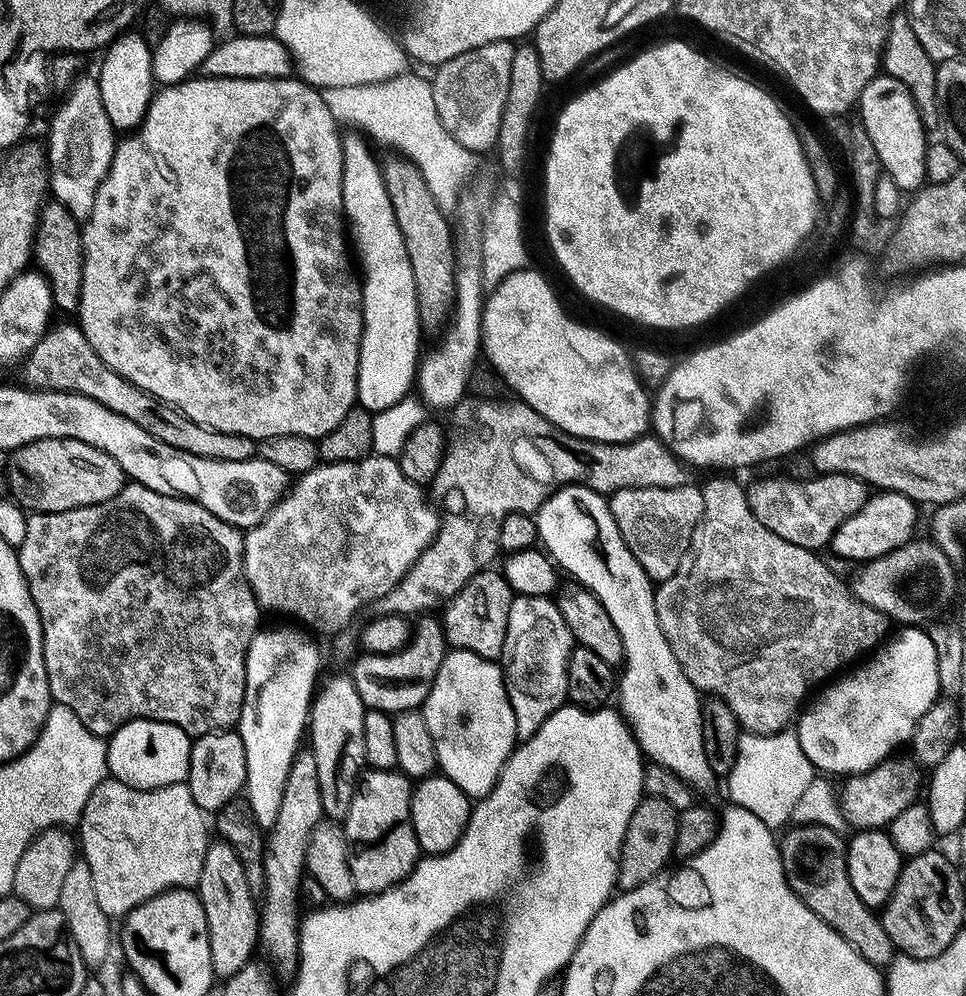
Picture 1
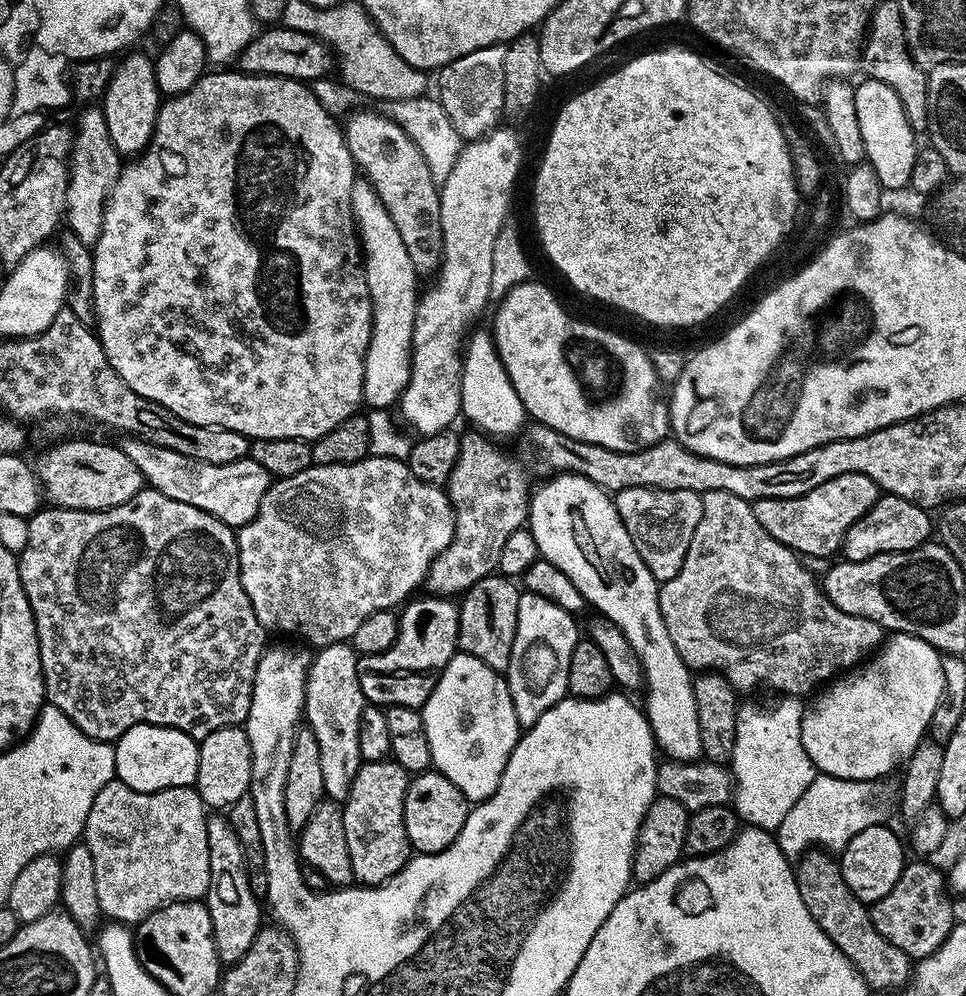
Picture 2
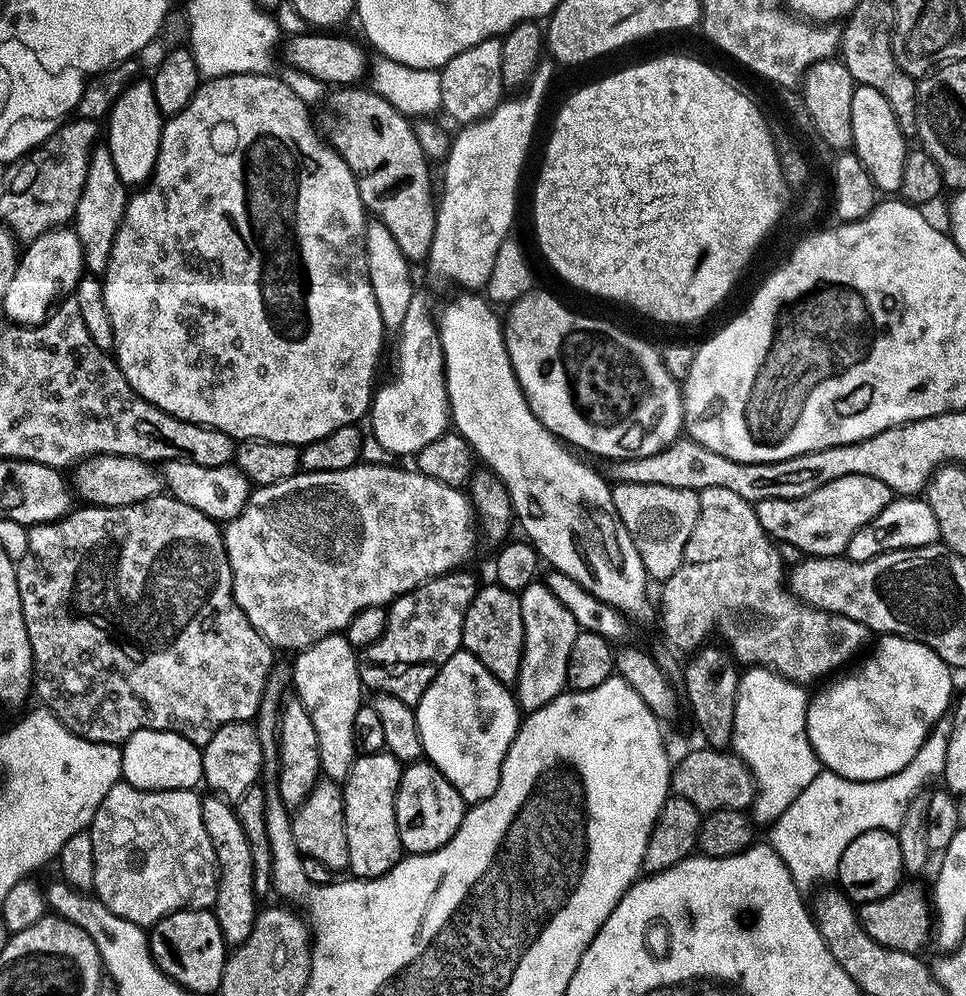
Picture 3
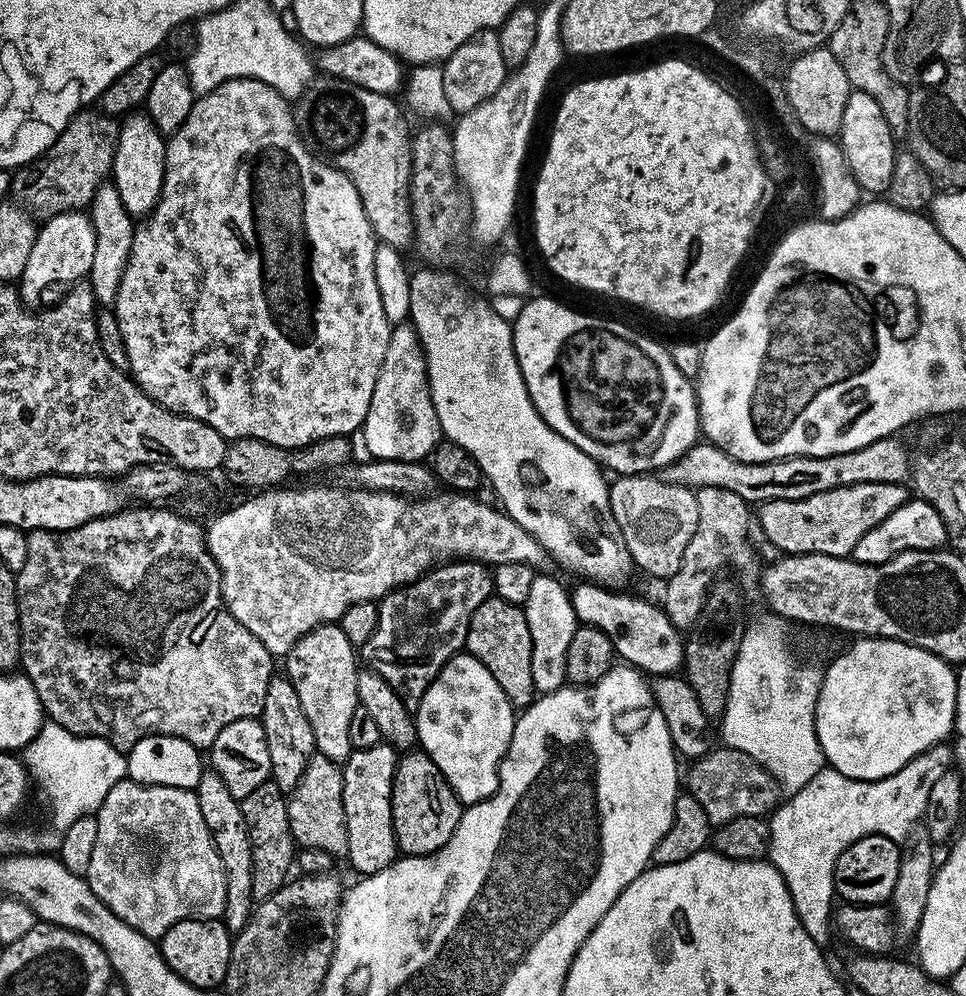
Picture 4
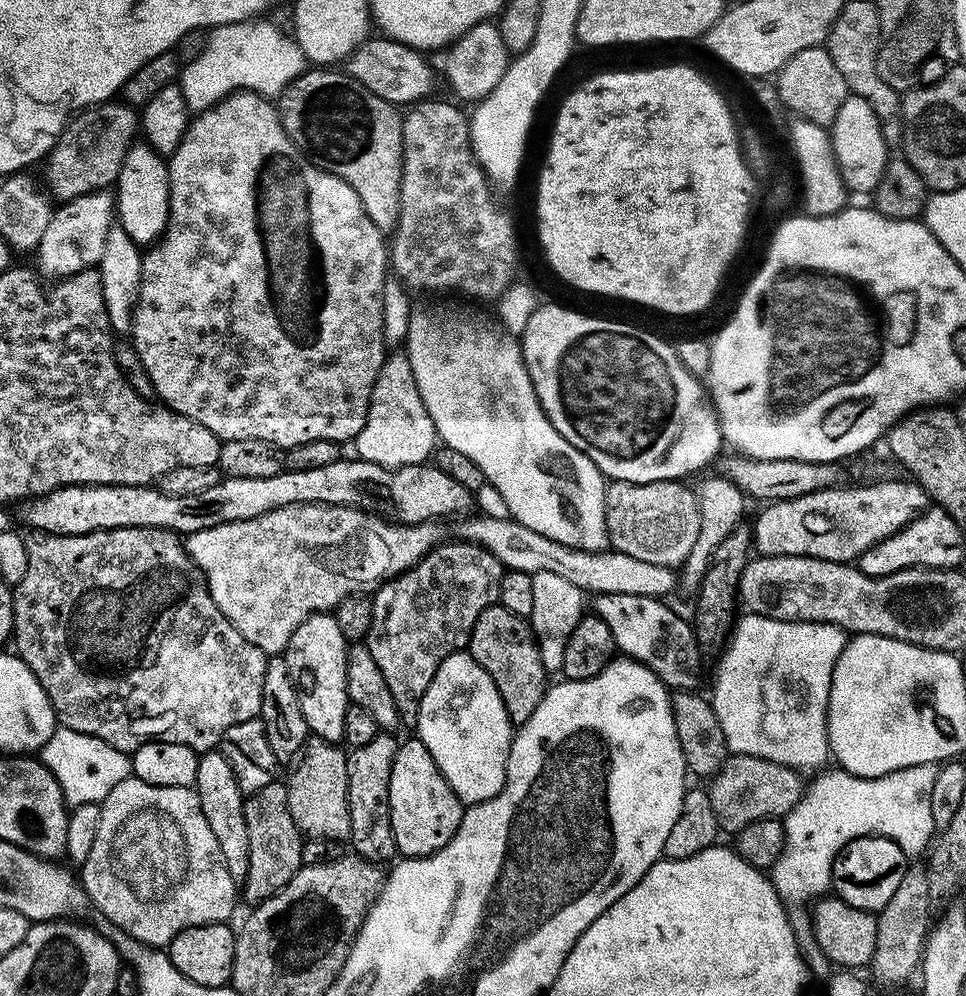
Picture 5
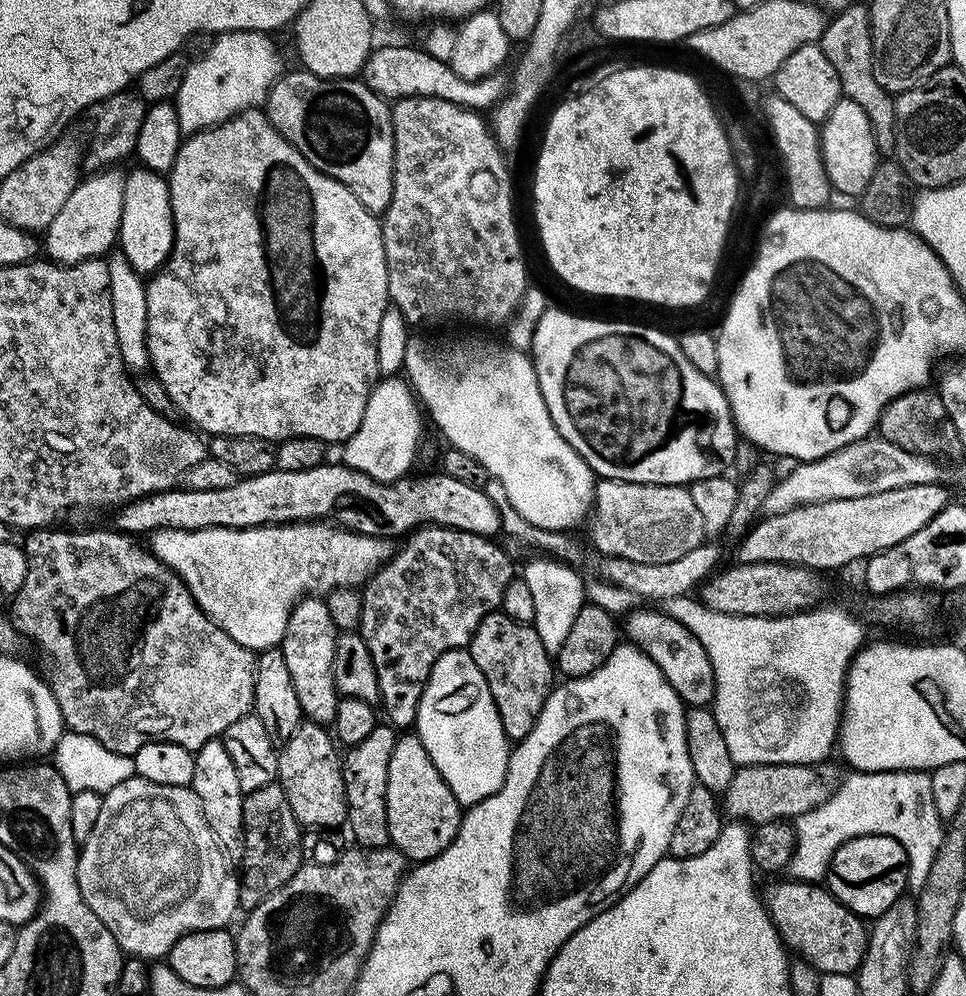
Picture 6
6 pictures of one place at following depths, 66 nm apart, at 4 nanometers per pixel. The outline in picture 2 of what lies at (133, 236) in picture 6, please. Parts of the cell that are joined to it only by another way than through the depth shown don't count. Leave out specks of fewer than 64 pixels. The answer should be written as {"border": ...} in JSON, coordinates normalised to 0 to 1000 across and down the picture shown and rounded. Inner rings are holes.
{"border":[[[134,51],[127,57],[129,60],[119,65],[116,81],[113,82],[106,97],[110,131],[114,131],[114,146],[121,149],[128,159],[140,159],[153,148],[168,103],[168,93],[161,81],[161,65],[158,57],[148,56],[141,51]]]}

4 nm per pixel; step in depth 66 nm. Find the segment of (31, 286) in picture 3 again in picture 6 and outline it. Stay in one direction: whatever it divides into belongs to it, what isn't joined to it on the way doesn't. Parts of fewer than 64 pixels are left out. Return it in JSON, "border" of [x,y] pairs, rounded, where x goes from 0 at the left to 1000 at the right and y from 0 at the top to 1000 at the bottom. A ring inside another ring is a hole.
{"border":[[[99,171],[88,176],[72,199],[68,199],[68,207],[64,207],[64,212],[43,237],[45,248],[46,245],[50,248],[49,260],[59,265],[80,265],[107,258],[113,252],[111,249],[121,244],[126,223],[129,174],[120,172],[124,171]]]}

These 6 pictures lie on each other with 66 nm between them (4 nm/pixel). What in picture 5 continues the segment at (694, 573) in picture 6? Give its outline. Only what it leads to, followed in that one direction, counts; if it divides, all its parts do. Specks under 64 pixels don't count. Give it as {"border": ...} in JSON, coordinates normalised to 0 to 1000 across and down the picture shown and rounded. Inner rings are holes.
{"border":[[[484,516],[475,523],[475,541],[484,542],[489,546],[497,546],[516,560],[526,572],[541,574],[579,576],[586,584],[594,584],[601,595],[620,596],[660,596],[692,600],[702,590],[701,571],[689,568],[677,568],[677,564],[665,564],[665,560],[652,560],[652,556],[644,556],[637,552],[624,554],[604,554],[590,548],[582,548],[582,544],[573,544],[557,532],[549,532],[549,528],[540,528],[535,522],[527,519],[505,519],[500,516]]]}

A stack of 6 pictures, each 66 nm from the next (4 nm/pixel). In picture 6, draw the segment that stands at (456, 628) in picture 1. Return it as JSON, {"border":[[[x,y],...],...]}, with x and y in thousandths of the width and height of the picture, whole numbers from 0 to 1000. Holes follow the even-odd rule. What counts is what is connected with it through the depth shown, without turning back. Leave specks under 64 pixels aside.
{"border":[[[508,614],[495,624],[495,633],[491,633],[482,653],[491,661],[491,669],[499,673],[503,689],[507,689],[511,709],[516,709],[520,721],[520,733],[527,744],[542,743],[545,737],[553,733],[557,717],[561,717],[561,709],[565,709],[573,690],[573,663],[565,649],[561,649],[561,641],[557,641],[554,630],[532,624],[523,614]]]}

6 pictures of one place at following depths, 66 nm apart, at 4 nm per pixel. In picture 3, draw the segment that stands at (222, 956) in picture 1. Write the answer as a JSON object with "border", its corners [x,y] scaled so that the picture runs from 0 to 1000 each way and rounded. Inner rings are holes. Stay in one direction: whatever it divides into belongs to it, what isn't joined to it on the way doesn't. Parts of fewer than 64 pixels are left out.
{"border":[[[215,797],[215,800],[212,798],[208,802],[207,808],[213,837],[217,837],[217,845],[224,854],[226,879],[222,915],[226,922],[226,930],[232,939],[233,949],[243,950],[255,946],[255,942],[259,942],[259,934],[263,934],[267,915],[267,901],[263,896],[263,878],[259,861],[259,845],[255,845],[255,837],[251,833],[251,825],[246,825],[243,810],[232,800]]]}

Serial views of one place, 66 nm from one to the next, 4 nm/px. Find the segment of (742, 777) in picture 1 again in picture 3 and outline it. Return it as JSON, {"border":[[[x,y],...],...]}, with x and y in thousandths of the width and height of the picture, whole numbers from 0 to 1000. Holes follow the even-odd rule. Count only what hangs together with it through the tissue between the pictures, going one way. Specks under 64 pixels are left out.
{"border":[[[778,669],[767,674],[757,750],[770,762],[783,783],[784,796],[776,818],[784,828],[802,827],[814,809],[818,809],[851,774],[849,762],[843,757],[834,737],[836,694],[833,688],[806,679],[797,671]]]}

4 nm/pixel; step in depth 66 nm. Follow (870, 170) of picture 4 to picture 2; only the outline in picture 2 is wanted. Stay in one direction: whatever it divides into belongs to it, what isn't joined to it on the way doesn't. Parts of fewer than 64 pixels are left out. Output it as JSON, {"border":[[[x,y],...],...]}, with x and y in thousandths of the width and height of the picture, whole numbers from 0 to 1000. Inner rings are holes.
{"border":[[[894,78],[891,84],[885,85],[884,110],[888,110],[888,128],[892,131],[892,143],[894,144],[894,161],[909,175],[909,183],[917,191],[923,189],[939,190],[943,186],[943,173],[946,171],[947,159],[950,154],[948,137],[944,134],[942,114],[936,108],[936,100],[933,93],[913,82],[910,78]]]}

